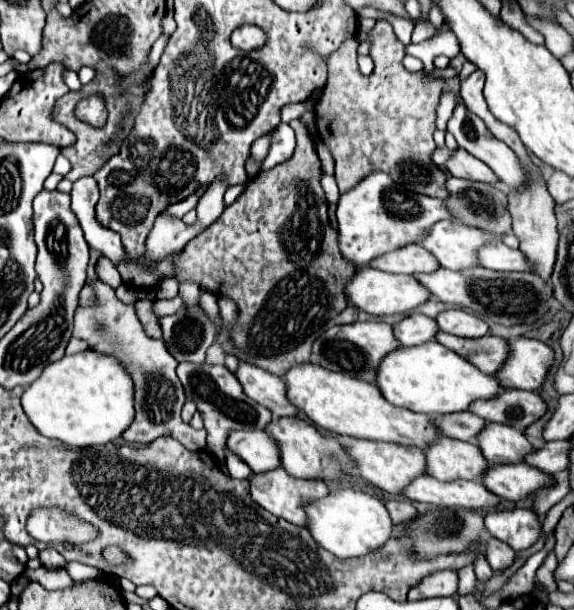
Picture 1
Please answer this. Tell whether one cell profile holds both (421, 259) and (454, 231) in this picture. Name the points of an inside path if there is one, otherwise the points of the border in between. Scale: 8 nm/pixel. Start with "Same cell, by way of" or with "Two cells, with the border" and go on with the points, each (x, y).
Two cells, with the border (415, 243), (417, 246), (427, 249), (427, 252), (430, 252), (435, 257), (435, 260), (440, 264), (440, 267)

